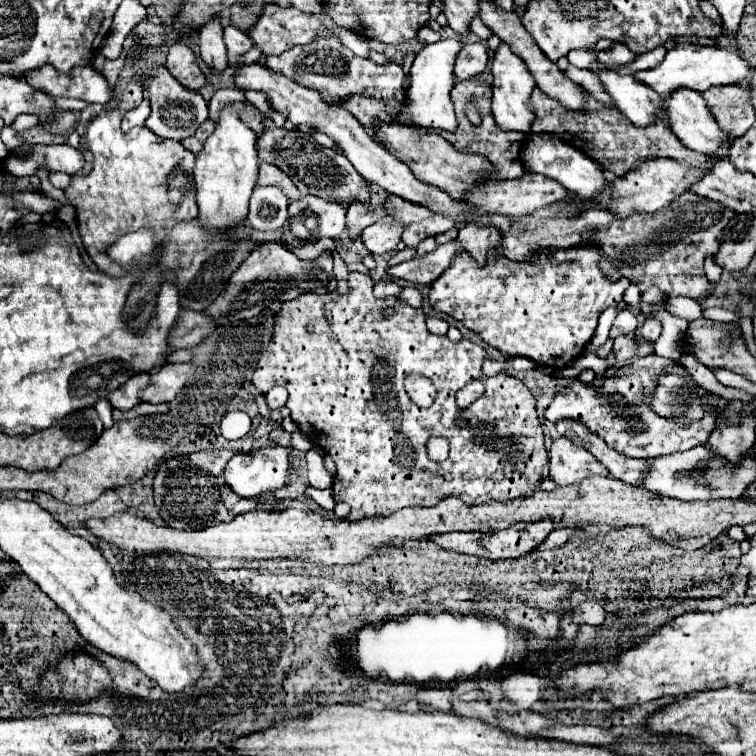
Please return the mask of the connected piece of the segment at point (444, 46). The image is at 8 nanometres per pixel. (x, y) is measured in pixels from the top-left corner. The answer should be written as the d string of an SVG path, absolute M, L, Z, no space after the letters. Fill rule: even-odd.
M454 38L440 40L436 44L426 46L412 64L410 78L412 84L406 92L406 108L400 110L398 114L398 124L402 126L420 126L420 128L440 128L446 132L456 132L458 122L454 116L454 106L450 100L450 90L454 88L454 58L456 52L460 52L462 42Z

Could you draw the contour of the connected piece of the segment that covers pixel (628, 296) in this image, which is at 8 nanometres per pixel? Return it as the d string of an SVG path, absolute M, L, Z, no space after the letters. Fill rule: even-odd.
M630 284L629 287L624 292L623 300L630 307L630 310L635 315L638 315L640 312L639 299L640 292L638 286L636 286L636 284Z

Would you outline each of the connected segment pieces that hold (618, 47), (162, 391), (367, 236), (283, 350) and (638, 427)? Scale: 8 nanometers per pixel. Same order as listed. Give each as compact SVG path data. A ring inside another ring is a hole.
M614 42L608 50L602 50L596 56L596 60L602 64L628 64L634 58L636 58L636 54L630 52L630 48L626 44L620 44L620 42Z
M190 362L184 364L164 364L150 374L150 384L140 392L140 400L148 404L164 404L174 400L174 396L184 388L184 382L192 378L196 368Z
M384 216L372 226L364 228L362 242L370 254L392 252L400 242L400 226L396 224L396 220L392 220L392 216Z
M350 272L350 278L348 278L348 286L350 286L350 294L346 296L340 296L336 292L330 292L330 294L314 294L314 292L308 292L308 294L302 294L298 296L296 300L290 300L290 302L284 302L282 304L282 312L276 314L274 318L274 334L272 334L272 340L266 348L266 352L260 356L260 362L254 370L254 376L252 376L252 384L260 390L260 392L268 392L270 388L274 386L284 386L288 390L288 402L286 402L286 408L290 410L290 416L292 420L298 424L298 428L302 430L302 434L306 438L310 438L310 442L318 444L324 452L328 452L334 462L336 462L336 476L334 476L334 500L336 502L346 502L350 504L352 512L348 516L348 520L362 520L366 516L390 516L406 506L426 506L426 492L429 492L429 501L433 501L428 506L434 506L448 496L456 496L460 498L462 502L466 504L482 504L484 500L514 500L516 496L526 496L526 494L532 494L536 490L536 484L544 478L548 478L548 452L544 448L544 434L542 434L542 424L538 420L538 414L536 414L536 400L532 396L532 392L522 384L522 380L514 378L514 376L508 376L508 374L496 374L496 376L484 376L482 374L482 360L486 358L486 350L480 348L478 344L470 342L470 340L460 340L458 344L450 342L446 336L434 336L426 330L426 316L420 308L412 308L412 306L402 306L394 296L392 298L386 298L386 300L378 300L374 298L372 294L372 278L368 274L360 274L360 272ZM384 308L392 308L394 314L392 316L384 316ZM308 328L314 328L312 332L308 332ZM406 372L422 372L426 378L432 380L432 384L436 386L438 390L438 396L436 396L436 402L430 406L430 408L420 408L416 406L408 396L406 396L406 390L404 390L404 378L406 378ZM470 380L480 380L484 382L486 390L484 394L472 402L462 414L466 418L466 426L464 428L458 428L454 424L456 416L460 414L458 406L456 406L456 392L460 388L464 388ZM430 436L446 436L450 440L450 455L446 459L444 464L436 464L432 460L426 458L426 442Z
M648 354L639 359L637 372L630 376L612 376L600 380L596 378L594 384L582 384L576 380L570 388L562 390L552 400L552 404L544 412L544 418L548 422L558 422L562 418L580 420L602 440L606 440L610 448L632 458L656 458L704 444L704 440L708 440L710 432L714 430L716 412L708 412L708 416L704 416L704 420L696 424L680 426L680 424L672 424L672 420L664 420L656 416L656 412L648 408L648 396L652 396L656 388L656 376L660 374L682 374L682 370L672 360L660 358L656 354Z

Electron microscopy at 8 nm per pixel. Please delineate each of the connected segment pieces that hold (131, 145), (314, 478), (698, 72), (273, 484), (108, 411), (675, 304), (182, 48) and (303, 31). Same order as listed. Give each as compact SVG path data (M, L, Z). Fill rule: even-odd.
M130 82L120 98L120 108L108 114L96 116L88 124L88 150L94 154L94 168L86 176L72 176L72 184L66 190L68 202L76 208L78 228L84 240L84 248L108 276L124 276L124 268L108 260L108 248L124 234L140 228L152 228L156 244L164 244L164 236L178 222L190 222L198 216L194 202L192 168L194 154L190 154L176 140L162 140L152 132L124 134L120 130L122 116L142 102L142 86Z
M316 450L306 452L306 462L308 462L308 478L314 488L330 488L330 474L324 468L324 457Z
M680 42L672 50L666 52L664 60L656 68L636 72L634 80L648 84L662 98L668 98L672 92L676 92L680 88L692 88L696 92L706 92L712 86L738 84L740 80L746 78L748 72L750 72L748 62L744 62L744 58L732 50L724 50L724 48L716 48L716 46L698 46L692 42Z
M264 446L258 450L250 450L246 454L236 454L226 464L224 478L226 478L228 486L238 496L244 496L244 498L254 498L254 496L260 496L264 492L280 490L280 488L290 484L290 478L288 478L290 460L288 460L288 456L290 456L290 448L284 448L284 446Z
M98 398L98 400L96 400L96 404L94 404L94 408L98 410L98 414L100 414L100 418L102 418L104 426L106 426L106 428L110 428L110 426L114 424L114 418L112 418L112 406L110 406L110 402L108 402L106 398Z
M668 298L664 308L674 316L686 319L688 322L698 320L702 316L702 308L692 298Z
M176 42L170 46L168 56L166 56L166 68L188 90L198 90L206 82L198 66L196 54L184 42Z
M264 4L262 14L260 14L258 22L248 30L248 36L264 52L264 56L268 56L268 54L282 54L284 50L294 48L298 44L310 44L318 36L324 38L324 36L336 36L336 34L316 14L300 12L298 8L280 8L276 4Z

